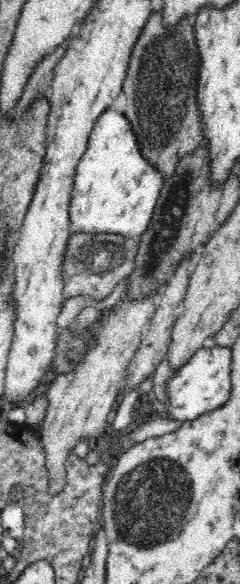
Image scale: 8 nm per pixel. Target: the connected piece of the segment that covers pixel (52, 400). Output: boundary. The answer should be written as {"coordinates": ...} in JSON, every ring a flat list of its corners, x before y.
{"coordinates":[[157,300,142,304,124,305,111,320,104,320,99,344,88,352,85,360,72,373,51,377,46,386,46,415,40,430,34,432,44,452,44,465,48,472,48,495,63,493,66,487,66,461,80,441,89,441,104,433,108,413,119,402,119,390,124,373,141,343,140,333,157,309]]}

